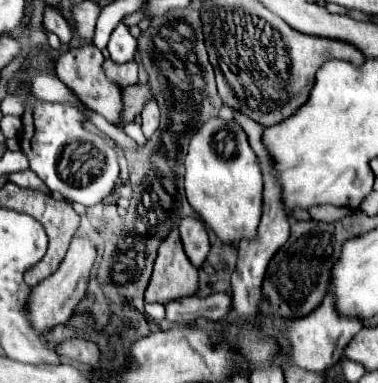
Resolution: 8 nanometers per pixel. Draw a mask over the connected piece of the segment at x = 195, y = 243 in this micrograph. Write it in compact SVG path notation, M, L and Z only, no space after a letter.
M187 218L179 224L179 236L187 258L199 268L209 254L209 236L205 224L197 218Z

